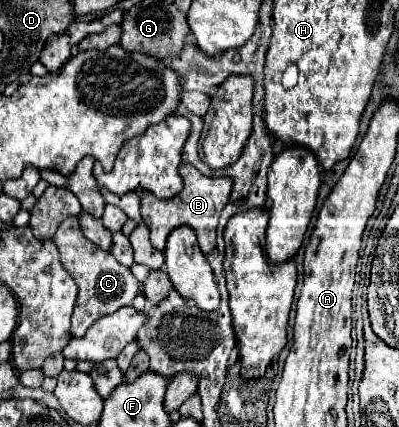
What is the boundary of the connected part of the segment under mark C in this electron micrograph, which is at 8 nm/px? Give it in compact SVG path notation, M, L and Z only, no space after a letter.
M70 215L66 217L60 227L56 229L52 241L58 247L60 253L60 263L62 267L70 273L70 277L76 281L78 285L78 299L76 299L76 307L74 307L74 315L72 315L72 335L74 337L82 337L86 335L86 331L102 317L108 313L118 311L124 305L130 305L134 301L134 297L140 291L140 281L132 275L132 271L128 267L122 267L112 253L106 253L102 249L98 249L94 243L90 243L80 229L80 221L78 215Z

